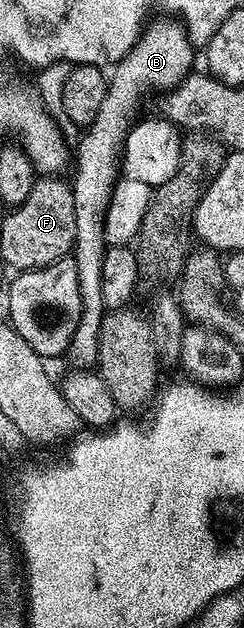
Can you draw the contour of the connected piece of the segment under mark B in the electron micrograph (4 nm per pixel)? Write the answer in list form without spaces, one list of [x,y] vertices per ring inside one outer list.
[[[162,20],[166,22],[147,21],[138,43],[134,45],[113,67],[106,83],[106,95],[104,104],[100,104],[100,112],[96,115],[96,120],[92,120],[90,126],[85,127],[82,139],[78,142],[78,163],[74,166],[74,178],[72,185],[74,188],[74,203],[76,204],[76,240],[72,257],[76,264],[76,272],[80,276],[80,300],[82,301],[82,315],[80,324],[76,328],[76,336],[72,336],[72,344],[68,351],[68,358],[71,358],[73,365],[78,368],[90,368],[98,360],[98,337],[100,336],[100,324],[102,316],[106,313],[104,304],[104,292],[100,284],[100,268],[104,268],[104,256],[108,249],[106,237],[104,236],[104,220],[106,219],[106,209],[110,203],[110,197],[114,191],[114,183],[120,177],[120,163],[122,161],[122,147],[126,144],[126,137],[130,135],[130,129],[134,126],[139,117],[138,109],[142,106],[142,97],[149,90],[162,90],[169,92],[178,86],[186,78],[186,75],[195,69],[194,54],[195,47],[190,45],[190,38],[186,35],[186,27],[174,20]]]

